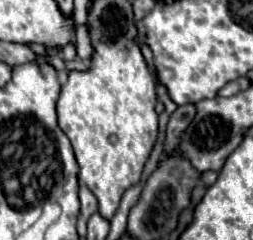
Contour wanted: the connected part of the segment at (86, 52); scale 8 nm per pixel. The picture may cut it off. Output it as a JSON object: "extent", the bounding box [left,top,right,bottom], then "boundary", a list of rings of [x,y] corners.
{"extent":[77,24,95,60],"boundary":[[[87,24],[79,26],[77,28],[77,56],[83,58],[83,60],[93,58],[93,54],[95,54],[95,48],[93,48],[93,44],[89,40],[91,40],[89,38],[89,26]]]}

